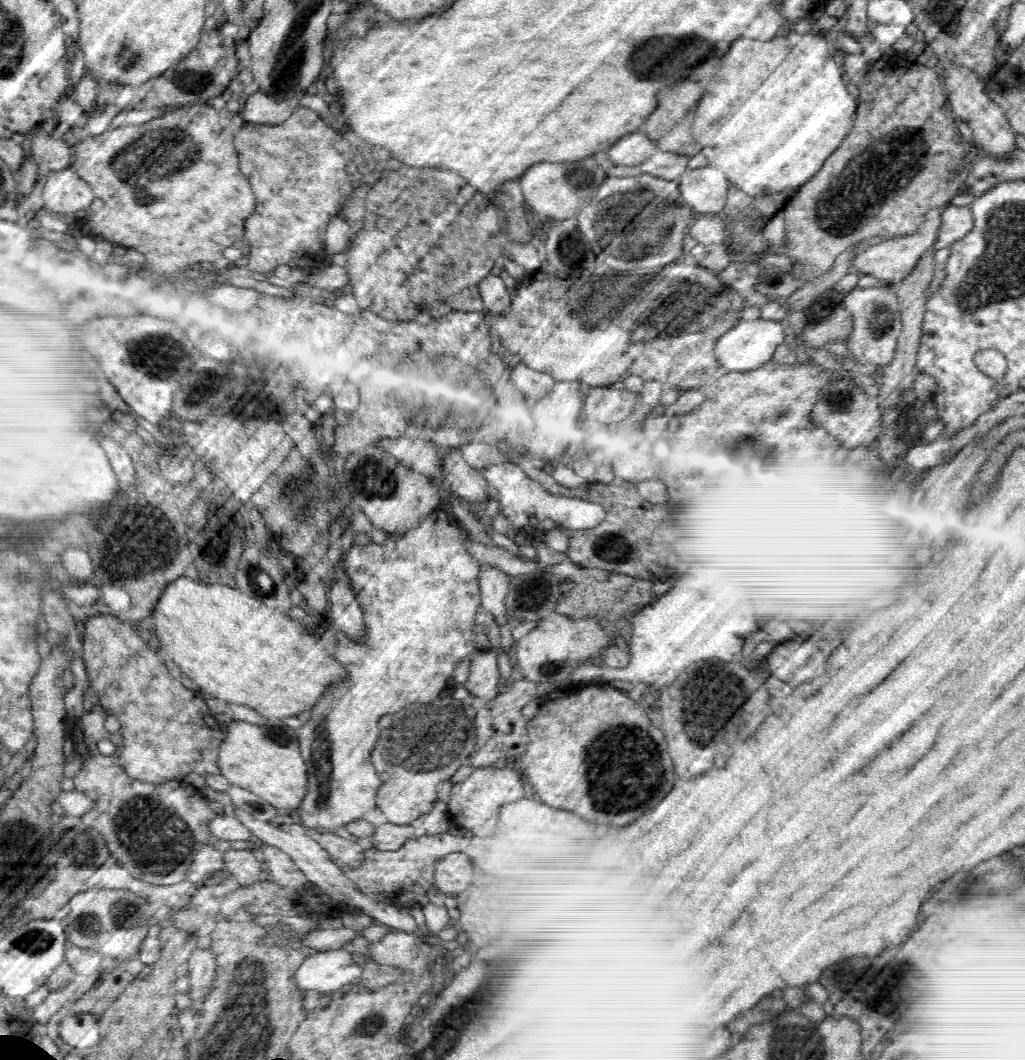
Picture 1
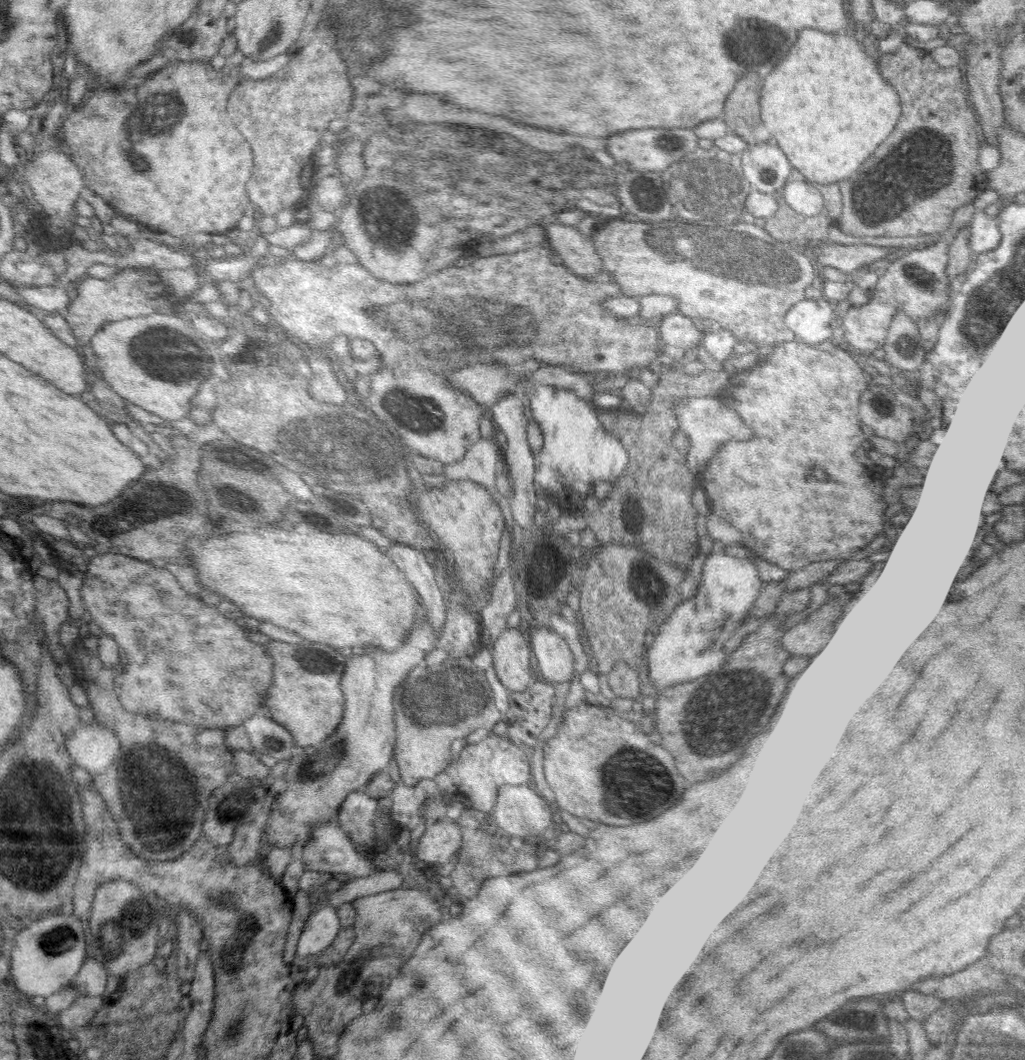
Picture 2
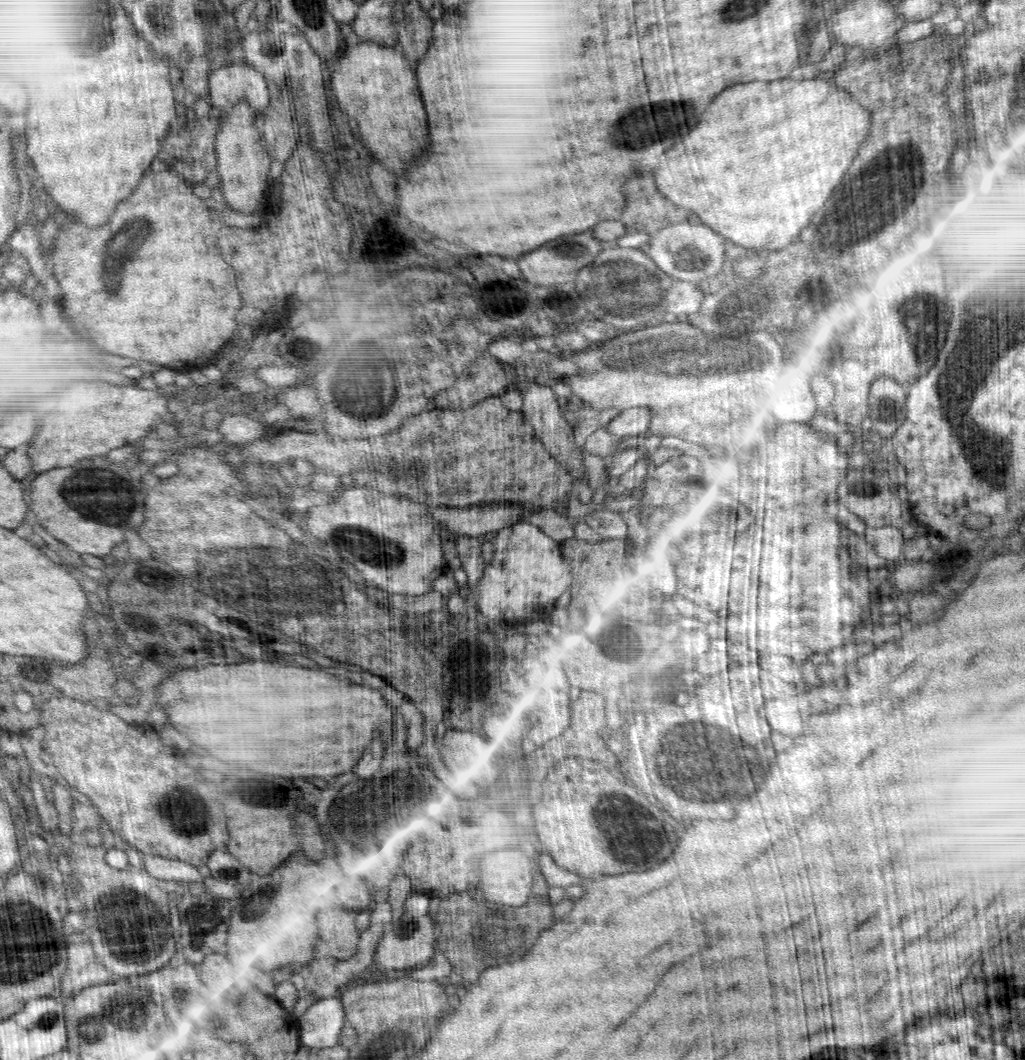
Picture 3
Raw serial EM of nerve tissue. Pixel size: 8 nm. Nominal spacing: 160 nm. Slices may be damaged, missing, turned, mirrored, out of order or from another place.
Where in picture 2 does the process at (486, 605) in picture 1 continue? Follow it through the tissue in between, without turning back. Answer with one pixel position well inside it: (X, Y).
(509, 413)

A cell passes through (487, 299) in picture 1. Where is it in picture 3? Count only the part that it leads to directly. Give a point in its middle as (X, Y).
(540, 409)

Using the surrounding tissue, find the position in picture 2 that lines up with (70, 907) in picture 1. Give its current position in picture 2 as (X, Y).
(85, 901)

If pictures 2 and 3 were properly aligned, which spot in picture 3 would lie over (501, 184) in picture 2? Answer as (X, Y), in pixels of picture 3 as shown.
(455, 327)

